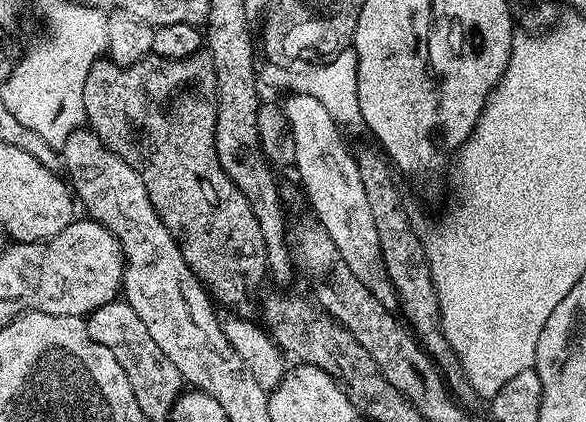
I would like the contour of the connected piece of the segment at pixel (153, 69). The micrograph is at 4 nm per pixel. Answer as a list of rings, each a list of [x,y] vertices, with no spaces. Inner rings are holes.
[[[201,51],[181,61],[149,55],[133,65],[116,65],[111,59],[99,59],[93,63],[93,67],[86,77],[85,115],[87,128],[100,136],[107,149],[114,151],[126,164],[134,167],[134,171],[142,179],[142,183],[150,195],[150,203],[154,203],[154,211],[158,211],[162,223],[180,244],[180,250],[192,274],[206,286],[209,294],[219,304],[221,301],[222,304],[232,308],[229,310],[244,311],[244,308],[251,303],[256,288],[263,283],[264,277],[266,281],[269,276],[266,239],[262,239],[262,227],[258,223],[258,219],[254,219],[254,211],[250,211],[250,203],[246,203],[246,195],[242,195],[242,191],[238,187],[234,187],[234,183],[228,178],[226,171],[222,171],[222,163],[218,159],[216,150],[216,76],[214,75],[214,59],[211,55],[206,51]]]

